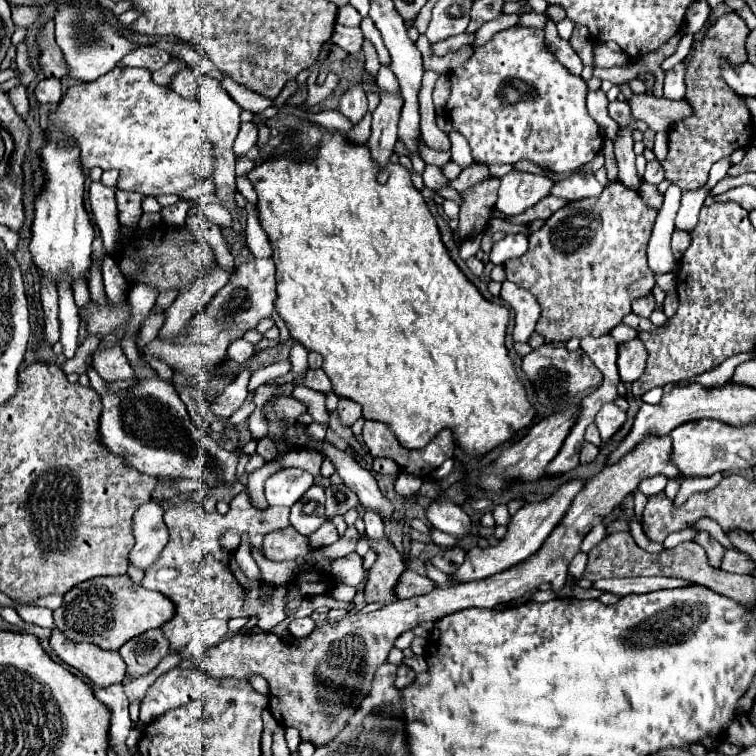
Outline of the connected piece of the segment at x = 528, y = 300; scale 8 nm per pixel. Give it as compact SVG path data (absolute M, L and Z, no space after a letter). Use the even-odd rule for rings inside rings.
M504 281L502 283L502 291L500 297L514 309L516 313L516 327L514 327L514 341L518 343L526 343L528 337L534 333L536 321L540 317L540 305L534 299L532 293L528 293L526 289Z

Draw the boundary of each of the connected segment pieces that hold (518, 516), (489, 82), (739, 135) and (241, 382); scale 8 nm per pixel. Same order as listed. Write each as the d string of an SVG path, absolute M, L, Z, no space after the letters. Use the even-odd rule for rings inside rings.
M570 481L566 485L562 485L550 499L546 499L544 503L528 503L522 509L518 509L512 517L512 523L508 527L508 533L502 541L498 541L498 545L488 547L488 549L480 549L480 547L472 547L466 551L466 561L460 565L460 569L454 573L454 579L458 583L464 581L476 581L476 579L486 579L490 575L496 575L500 571L510 569L516 563L522 563L524 559L528 559L530 555L534 555L544 539L552 533L552 529L560 523L560 519L564 517L564 513L568 511L574 495L584 487L582 481Z
M514 25L494 35L484 47L474 49L470 59L450 73L452 93L446 115L472 149L476 163L514 163L528 159L554 173L578 171L590 163L602 149L604 137L596 121L586 109L586 83L582 77L570 75L544 43L544 31Z
M724 13L714 25L708 27L704 39L700 43L692 43L692 57L686 65L686 95L684 99L692 107L692 115L674 123L672 131L668 131L668 155L662 161L666 179L678 185L682 191L696 191L706 185L710 167L730 157L736 149L744 149L752 143L754 127L752 115L744 99L740 99L722 79L720 59L724 57L730 65L746 63L746 23L734 13Z
M242 371L228 387L226 387L221 396L219 396L211 405L210 409L220 419L231 417L233 413L242 405L242 401L246 399L246 387L250 381L250 371ZM225 397L225 402L223 402Z

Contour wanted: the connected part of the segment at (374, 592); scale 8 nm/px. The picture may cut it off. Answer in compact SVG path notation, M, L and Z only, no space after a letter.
M362 535L368 539L370 549L376 551L376 561L372 565L372 569L368 571L368 583L366 583L366 601L382 601L382 599L392 599L394 595L394 585L400 577L400 573L406 569L402 555L396 551L396 547L392 543L388 543L388 539L380 539L380 541L372 541L368 535Z

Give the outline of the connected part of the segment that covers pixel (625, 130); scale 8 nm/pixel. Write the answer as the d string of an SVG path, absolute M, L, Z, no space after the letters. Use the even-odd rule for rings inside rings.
M618 125L618 135L612 141L614 143L614 155L616 155L616 165L618 165L618 181L624 183L628 189L638 191L640 179L636 177L636 156L633 151L634 127L628 125Z

